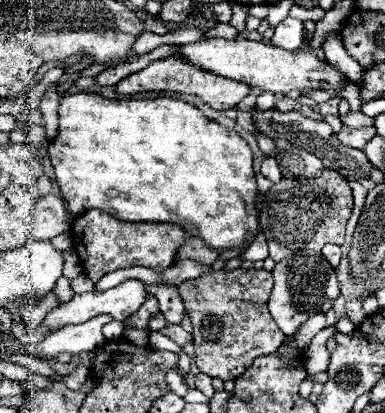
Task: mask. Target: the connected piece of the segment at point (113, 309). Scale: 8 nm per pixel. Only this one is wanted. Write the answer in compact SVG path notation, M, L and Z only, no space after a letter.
M126 280L122 284L118 284L116 288L110 288L106 292L86 292L86 294L76 294L72 300L56 306L52 312L46 314L42 326L50 328L50 330L58 330L62 326L68 326L68 324L82 324L98 314L110 314L112 322L107 323L102 328L102 333L106 336L107 340L119 339L123 334L122 320L128 318L130 314L134 314L142 302L146 298L146 290L144 290L144 284L140 280Z

